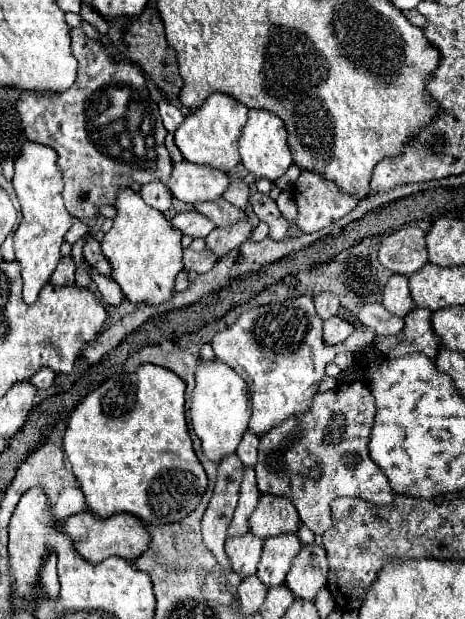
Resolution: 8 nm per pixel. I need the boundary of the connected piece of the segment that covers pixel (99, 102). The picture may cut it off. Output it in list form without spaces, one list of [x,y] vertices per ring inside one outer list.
[[[74,28],[70,36],[72,52],[80,62],[76,84],[64,94],[20,92],[16,108],[28,140],[50,146],[58,152],[58,168],[64,178],[66,210],[74,218],[86,220],[96,218],[100,206],[114,204],[118,190],[128,188],[132,182],[146,184],[162,180],[168,184],[172,162],[168,150],[164,148],[164,138],[168,132],[162,126],[156,106],[150,108],[152,134],[146,138],[146,152],[142,156],[132,150],[132,138],[130,142],[122,142],[122,146],[118,142],[118,136],[126,130],[122,94],[148,94],[140,68],[116,62],[100,42],[84,36],[80,28]]]

